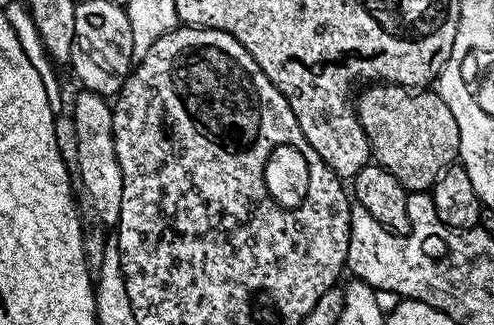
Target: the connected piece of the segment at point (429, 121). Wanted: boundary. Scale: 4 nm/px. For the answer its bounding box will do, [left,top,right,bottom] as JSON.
[355,82,460,192]

